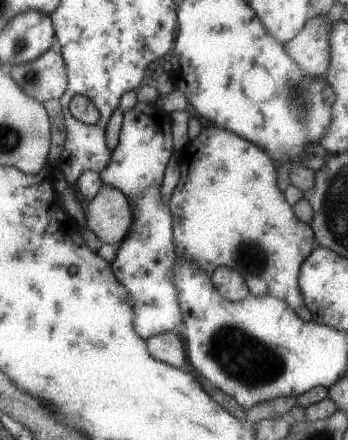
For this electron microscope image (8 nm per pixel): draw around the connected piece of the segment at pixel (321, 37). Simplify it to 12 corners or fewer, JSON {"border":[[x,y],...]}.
{"border":[[308,18],[284,44],[304,77],[330,67],[329,24]]}

